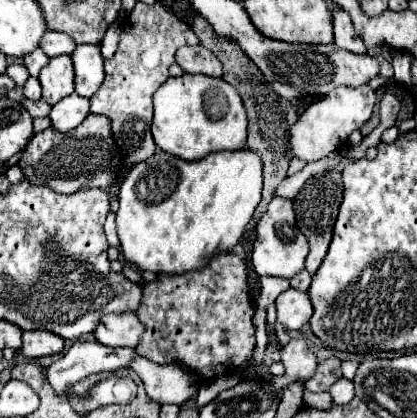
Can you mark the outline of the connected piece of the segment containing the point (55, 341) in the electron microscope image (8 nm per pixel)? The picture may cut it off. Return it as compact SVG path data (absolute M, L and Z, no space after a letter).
M24 331L22 333L22 355L28 359L60 353L64 345L65 340L50 331Z

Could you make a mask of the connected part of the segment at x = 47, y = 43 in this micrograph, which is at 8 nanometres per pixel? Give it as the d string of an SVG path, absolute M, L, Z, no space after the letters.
M46 31L46 35L40 39L38 47L40 47L48 57L58 57L58 55L72 55L76 43L70 41L70 35L66 35L66 33Z

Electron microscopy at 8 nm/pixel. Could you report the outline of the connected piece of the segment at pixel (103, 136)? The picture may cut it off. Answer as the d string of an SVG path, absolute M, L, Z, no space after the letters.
M88 115L82 125L68 133L58 133L52 129L36 133L20 163L26 175L36 185L48 185L58 193L72 193L78 189L104 189L110 191L118 175L118 149L110 135L110 121L102 115Z

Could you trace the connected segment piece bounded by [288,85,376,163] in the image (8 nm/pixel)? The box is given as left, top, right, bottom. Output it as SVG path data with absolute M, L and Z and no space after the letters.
M368 85L338 87L338 89L330 91L322 101L310 105L298 117L298 121L290 127L288 133L290 133L292 157L312 163L312 161L318 161L318 159L326 157L328 153L336 151L338 147L344 147L348 135L352 131L360 129L372 117L374 103L376 103L376 93Z

